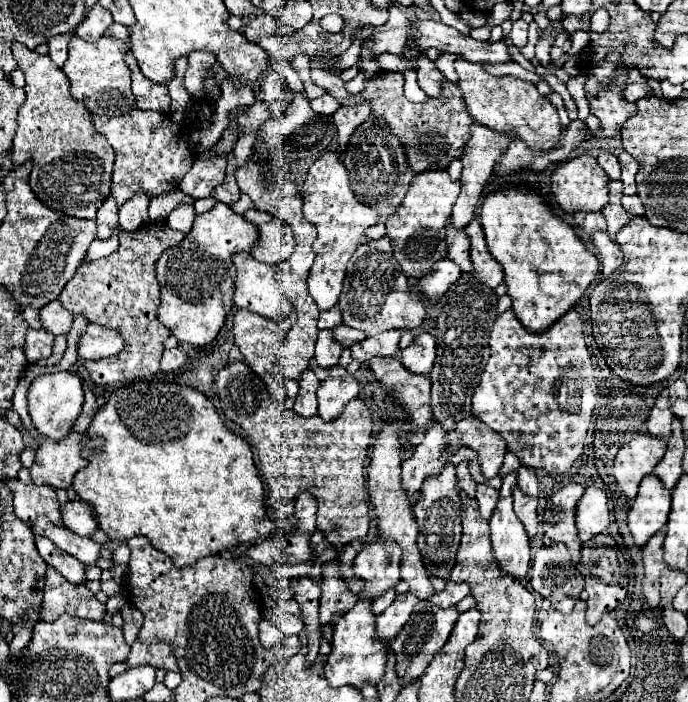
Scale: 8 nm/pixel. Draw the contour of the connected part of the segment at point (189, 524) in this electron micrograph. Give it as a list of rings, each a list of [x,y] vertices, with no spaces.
[[[135,380],[119,390],[115,390],[109,398],[109,402],[93,416],[91,420],[91,426],[89,426],[89,432],[91,436],[103,436],[105,438],[105,446],[99,450],[99,452],[91,452],[89,456],[89,466],[85,466],[83,470],[77,472],[75,476],[75,482],[73,482],[73,488],[77,490],[79,498],[89,502],[93,508],[95,508],[95,514],[97,514],[97,522],[99,522],[99,528],[111,538],[111,540],[129,540],[131,536],[147,536],[153,544],[153,548],[165,552],[173,564],[177,568],[183,568],[183,566],[191,566],[195,564],[199,558],[205,558],[205,556],[213,556],[213,554],[219,554],[239,542],[255,542],[259,540],[263,534],[263,524],[265,524],[265,530],[269,532],[269,536],[273,534],[287,534],[295,528],[295,516],[289,516],[281,522],[275,522],[267,516],[267,510],[265,510],[265,504],[263,504],[263,498],[261,498],[261,480],[257,476],[257,468],[253,464],[253,456],[251,456],[251,448],[249,444],[235,432],[231,430],[223,420],[221,416],[217,414],[215,406],[211,404],[211,400],[207,396],[203,396],[201,392],[193,390],[193,388],[187,388],[187,386],[179,386],[179,384],[173,384],[173,382],[165,382],[165,380]]]

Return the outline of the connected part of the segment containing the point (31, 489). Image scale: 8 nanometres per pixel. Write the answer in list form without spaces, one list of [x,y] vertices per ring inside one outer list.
[[[9,480],[7,486],[13,492],[13,508],[19,520],[31,526],[35,524],[37,516],[47,516],[53,524],[63,524],[55,488],[51,488],[49,484],[23,484],[21,480]]]

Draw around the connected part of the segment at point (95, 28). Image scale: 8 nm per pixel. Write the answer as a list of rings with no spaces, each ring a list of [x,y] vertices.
[[[95,4],[95,6],[91,6],[85,20],[75,28],[75,34],[87,42],[95,42],[97,38],[103,36],[105,28],[111,26],[111,22],[113,22],[111,12],[107,12],[107,8],[103,8],[103,6]]]

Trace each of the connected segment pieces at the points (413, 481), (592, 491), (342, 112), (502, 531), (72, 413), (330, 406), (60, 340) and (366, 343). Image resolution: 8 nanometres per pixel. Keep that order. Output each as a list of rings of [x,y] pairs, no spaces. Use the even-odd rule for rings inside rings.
[[[433,424],[423,442],[415,448],[415,454],[403,462],[403,488],[413,498],[415,492],[421,488],[423,480],[431,474],[439,474],[449,456],[459,448],[459,444],[447,444],[447,432],[441,424]]]
[[[587,488],[577,504],[577,530],[581,542],[591,540],[595,534],[607,532],[609,508],[607,494],[601,488]]]
[[[361,102],[355,106],[339,106],[337,112],[333,114],[333,122],[337,124],[337,134],[339,134],[339,146],[343,148],[355,128],[371,114],[371,102]]]
[[[511,472],[503,478],[499,502],[489,520],[493,556],[499,566],[515,578],[525,578],[531,562],[531,546],[527,532],[513,512],[513,490],[517,488],[517,474]]]
[[[69,370],[41,374],[31,382],[27,402],[29,402],[29,416],[35,424],[35,428],[51,440],[61,440],[73,428],[73,424],[81,412],[81,406],[83,406],[81,380],[77,374],[73,374]]]
[[[345,376],[345,378],[329,378],[321,382],[317,390],[317,400],[319,400],[319,416],[323,420],[333,420],[337,418],[345,404],[359,394],[359,382],[355,376]]]
[[[57,336],[55,342],[53,342],[53,354],[43,362],[35,362],[35,366],[55,366],[55,364],[59,364],[59,360],[63,358],[65,346],[67,346],[65,344],[65,336]]]
[[[403,330],[381,332],[379,336],[369,336],[351,346],[351,356],[359,362],[367,362],[375,356],[399,356],[399,338]]]

